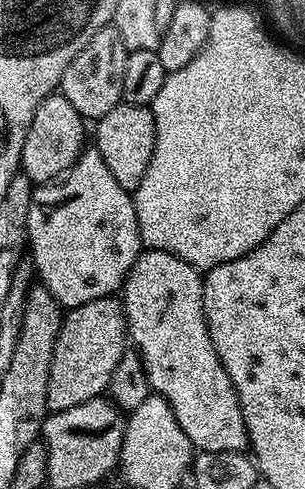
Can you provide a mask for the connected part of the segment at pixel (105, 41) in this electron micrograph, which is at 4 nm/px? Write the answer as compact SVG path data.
M110 24L95 32L87 48L83 48L83 52L79 52L75 60L71 60L71 64L61 77L59 93L81 113L82 118L86 120L101 118L122 101L123 64L126 53L119 32Z

